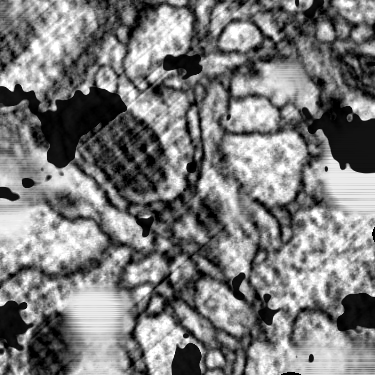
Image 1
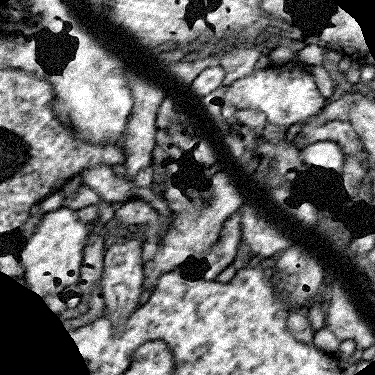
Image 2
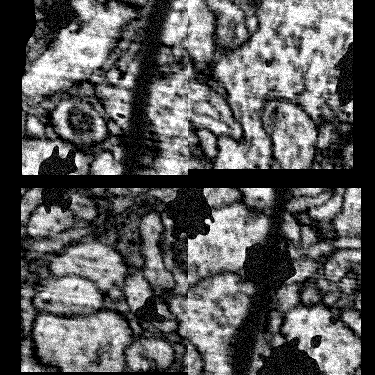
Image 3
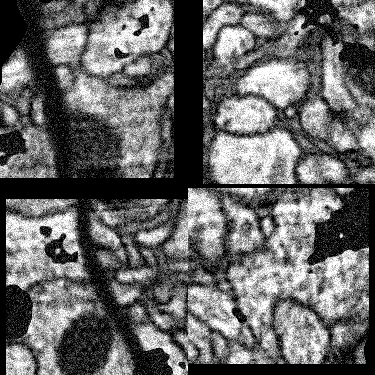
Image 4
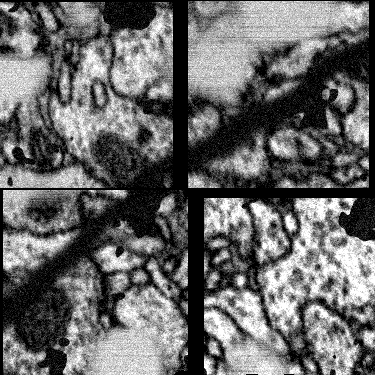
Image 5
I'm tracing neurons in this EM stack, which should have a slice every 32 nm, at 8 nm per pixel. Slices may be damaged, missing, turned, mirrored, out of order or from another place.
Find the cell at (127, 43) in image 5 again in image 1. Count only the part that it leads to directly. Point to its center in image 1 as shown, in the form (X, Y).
(164, 33)

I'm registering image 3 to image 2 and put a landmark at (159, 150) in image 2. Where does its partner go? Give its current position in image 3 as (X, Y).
(295, 212)

